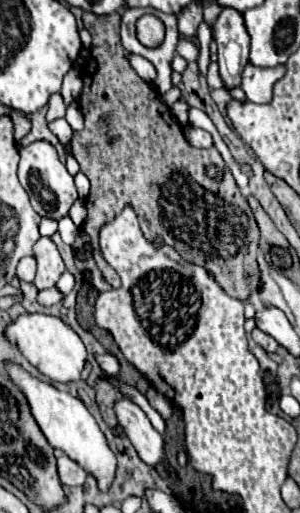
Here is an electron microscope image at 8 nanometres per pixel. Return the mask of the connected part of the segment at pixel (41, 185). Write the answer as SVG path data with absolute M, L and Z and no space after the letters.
M33 141L31 145L21 149L21 161L19 161L19 171L17 171L19 183L31 197L31 205L37 213L61 219L63 215L69 213L69 207L77 199L77 189L73 183L73 177L69 175L67 167L59 161L57 149L49 141Z

